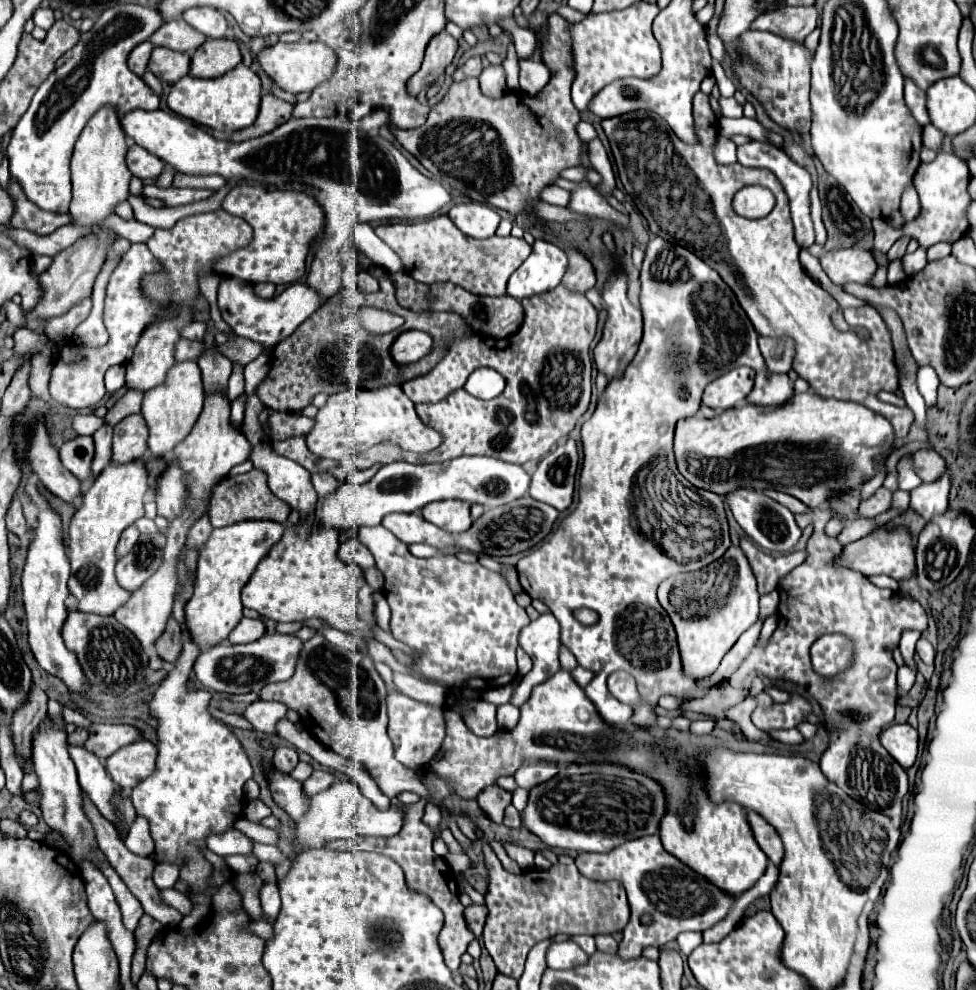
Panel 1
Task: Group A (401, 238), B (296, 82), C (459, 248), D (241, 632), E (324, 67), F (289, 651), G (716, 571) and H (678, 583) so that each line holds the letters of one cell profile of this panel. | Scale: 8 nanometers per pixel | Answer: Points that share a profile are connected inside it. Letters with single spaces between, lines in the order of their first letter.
A C
B E
D
F
G H

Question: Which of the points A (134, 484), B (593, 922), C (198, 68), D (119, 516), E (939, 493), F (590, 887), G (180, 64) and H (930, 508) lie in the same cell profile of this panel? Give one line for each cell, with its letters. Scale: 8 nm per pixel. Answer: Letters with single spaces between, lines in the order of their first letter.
A D
B F
C
E H
G

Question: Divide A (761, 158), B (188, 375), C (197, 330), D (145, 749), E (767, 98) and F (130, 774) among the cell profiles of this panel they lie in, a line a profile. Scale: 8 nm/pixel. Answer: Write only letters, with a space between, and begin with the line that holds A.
A
B
C
D F
E

